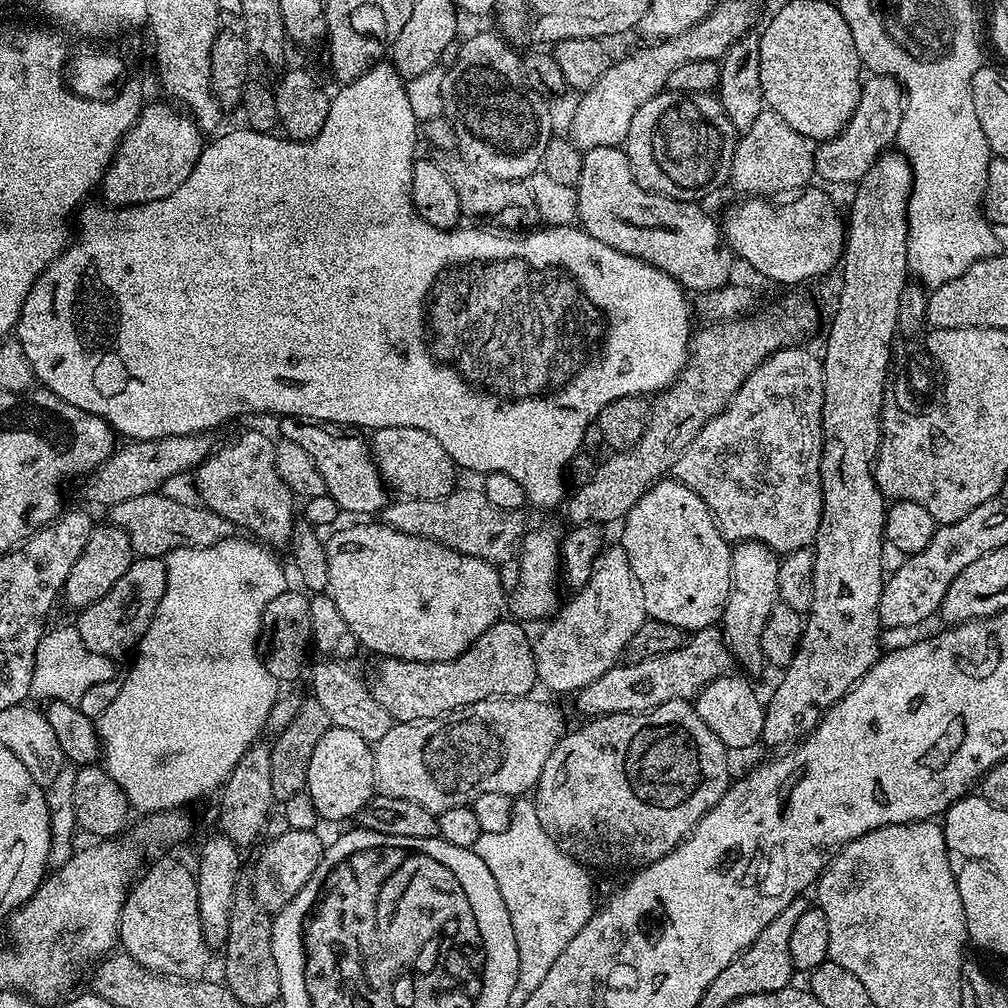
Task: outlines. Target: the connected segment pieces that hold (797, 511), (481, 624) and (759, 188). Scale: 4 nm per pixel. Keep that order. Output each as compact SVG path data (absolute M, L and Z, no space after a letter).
M797 346L795 348L780 348L773 356L768 356L764 361L748 375L746 382L742 382L742 386L734 395L732 401L721 410L714 418L710 418L710 422L706 422L706 426L702 426L702 430L690 442L690 446L686 446L686 450L682 450L682 454L678 458L674 469L675 479L682 481L686 486L690 486L690 490L694 490L694 494L698 494L698 498L702 498L702 502L706 502L706 506L711 510L716 525L720 528L720 533L724 535L724 539L729 542L739 542L741 540L757 540L762 542L767 548L772 549L777 554L785 552L793 552L794 550L802 550L809 547L815 541L818 534L818 526L822 518L822 486L820 485L820 459L822 458L822 402L824 401L824 366L819 355L816 356L812 352L807 352L807 347Z
M383 522L356 524L353 528L335 532L326 540L327 591L342 618L346 618L350 630L354 630L356 643L361 649L369 648L376 656L393 656L427 664L446 662L461 656L505 615L504 584L500 581L501 569L495 564L456 552L434 540L404 534Z
M765 110L754 118L754 126L737 139L732 159L731 187L752 198L776 198L779 192L792 194L813 183L816 157L810 141L798 130L786 126L782 118L771 110Z

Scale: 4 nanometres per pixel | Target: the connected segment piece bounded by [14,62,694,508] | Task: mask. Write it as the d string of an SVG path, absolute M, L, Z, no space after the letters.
M377 62L368 71L363 72L357 80L347 81L340 86L336 96L334 92L328 101L328 117L322 130L312 140L294 140L271 132L256 132L247 126L239 127L233 132L226 133L225 136L218 137L213 144L212 141L205 143L194 170L190 170L190 178L186 178L186 182L182 182L182 186L178 186L178 190L174 190L174 194L166 198L149 204L124 206L119 210L104 202L85 203L78 212L80 240L73 239L59 256L55 256L34 282L30 294L26 294L26 302L20 311L20 321L16 324L14 336L22 342L22 350L26 350L26 358L30 358L30 366L34 370L37 381L49 392L58 394L63 400L70 402L70 406L78 406L78 410L86 410L90 414L101 416L107 424L112 425L113 433L120 435L121 432L122 435L128 436L124 438L129 441L161 440L167 436L195 436L211 433L211 428L216 428L219 424L234 419L235 416L248 416L251 412L276 412L277 417L305 416L307 420L337 426L351 426L356 430L364 430L360 428L375 430L390 426L417 428L426 430L426 434L434 434L434 438L442 442L442 450L450 454L457 469L469 468L472 472L480 472L479 474L505 472L522 486L529 505L537 504L540 508L552 508L555 504L565 503L564 484L566 485L569 464L576 457L576 453L581 451L583 444L580 443L583 442L588 428L590 432L595 425L596 419L600 417L600 411L618 398L649 394L648 392L659 394L676 381L676 375L684 369L684 363L688 361L688 341L694 335L694 327L692 328L694 312L690 307L690 300L685 289L681 288L674 278L670 278L670 274L666 274L653 264L647 264L645 260L639 260L630 254L622 254L606 246L606 242L598 242L598 238L590 238L590 234L586 234L579 226L558 226L557 228L540 226L535 230L525 231L523 234L505 234L500 230L487 232L484 228L464 228L465 226L449 229L435 228L417 214L412 201L412 166L418 156L416 153L418 121L414 118L414 110L410 110L410 98L406 98L405 77L401 76L391 63Z

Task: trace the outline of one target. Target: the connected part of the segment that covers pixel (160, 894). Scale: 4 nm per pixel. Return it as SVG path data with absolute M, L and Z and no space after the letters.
M156 860L150 864L147 865L143 875L133 883L122 906L119 947L151 972L160 972L163 976L175 976L177 980L201 979L207 973L204 971L208 968L210 949L202 934L195 871L189 865L188 869L186 865L179 864L176 860Z

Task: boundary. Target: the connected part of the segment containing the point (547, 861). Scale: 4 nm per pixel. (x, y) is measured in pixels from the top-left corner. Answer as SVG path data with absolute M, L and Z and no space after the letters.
M532 798L517 799L512 806L510 826L499 834L481 832L474 851L490 866L490 874L494 874L494 882L498 882L498 891L502 893L502 902L510 910L514 942L518 942L517 989L524 994L538 990L558 954L566 950L570 938L592 916L589 869L560 851L550 834L542 830L536 801Z

